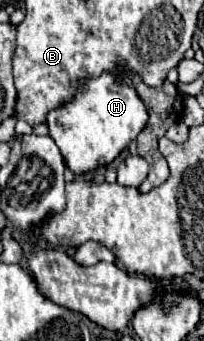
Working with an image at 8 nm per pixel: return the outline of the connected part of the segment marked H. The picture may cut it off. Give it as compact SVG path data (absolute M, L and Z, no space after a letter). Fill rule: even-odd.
M108 72L78 86L74 102L48 114L50 136L74 174L86 174L98 166L110 164L142 132L146 122L148 112L132 84L118 84Z

